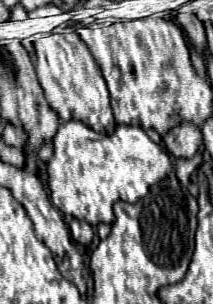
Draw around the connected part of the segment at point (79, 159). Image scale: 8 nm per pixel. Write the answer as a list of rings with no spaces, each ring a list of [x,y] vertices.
[[[66,121],[60,123],[58,133],[52,139],[52,147],[54,147],[54,155],[46,163],[46,185],[50,189],[50,201],[64,215],[72,215],[74,219],[88,221],[92,227],[96,227],[98,223],[110,225],[114,221],[112,205],[116,201],[122,199],[128,203],[136,203],[140,197],[146,195],[150,185],[164,179],[172,169],[172,159],[164,151],[164,147],[150,141],[144,129],[136,125],[116,125],[116,131],[112,135],[102,135],[88,129],[80,121]]]

